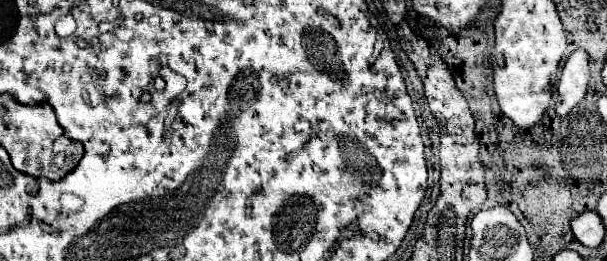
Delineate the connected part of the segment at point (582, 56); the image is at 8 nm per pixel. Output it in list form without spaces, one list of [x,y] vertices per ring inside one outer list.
[[[579,47],[575,49],[563,65],[559,79],[559,103],[555,103],[555,111],[559,117],[565,117],[575,105],[579,105],[589,87],[589,53]]]

